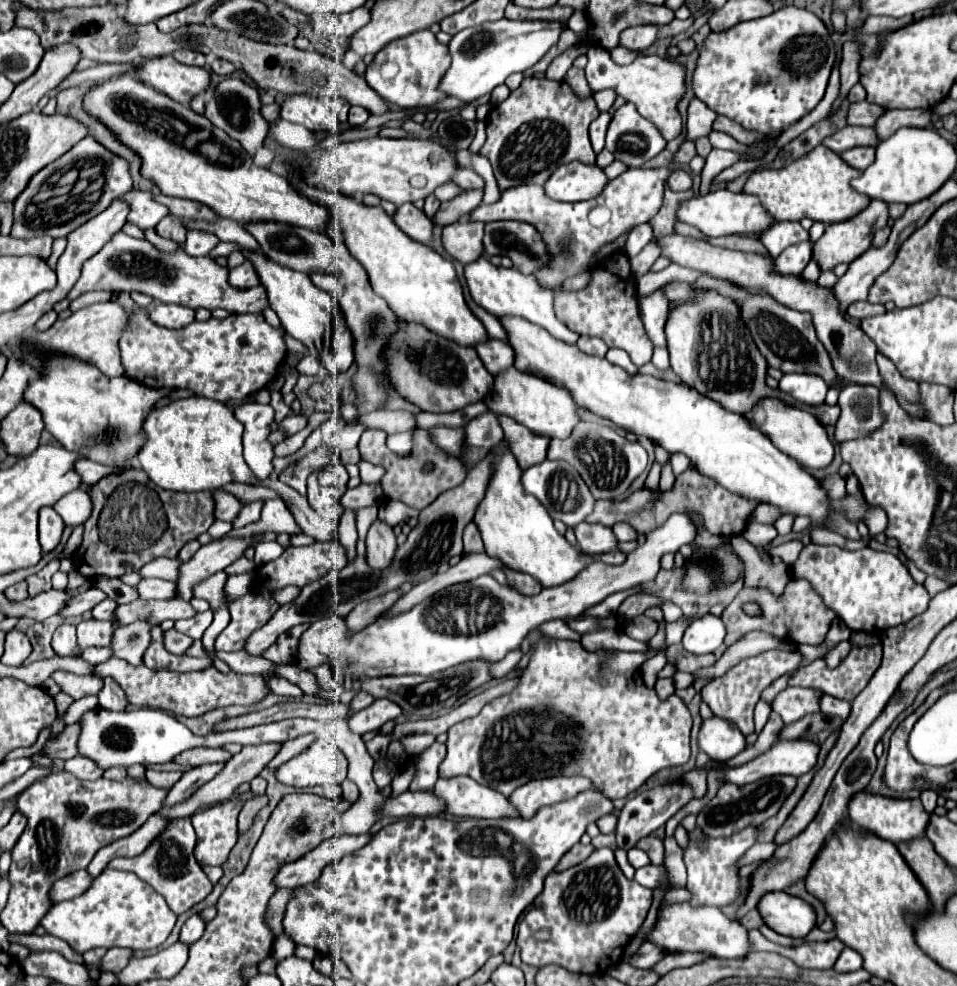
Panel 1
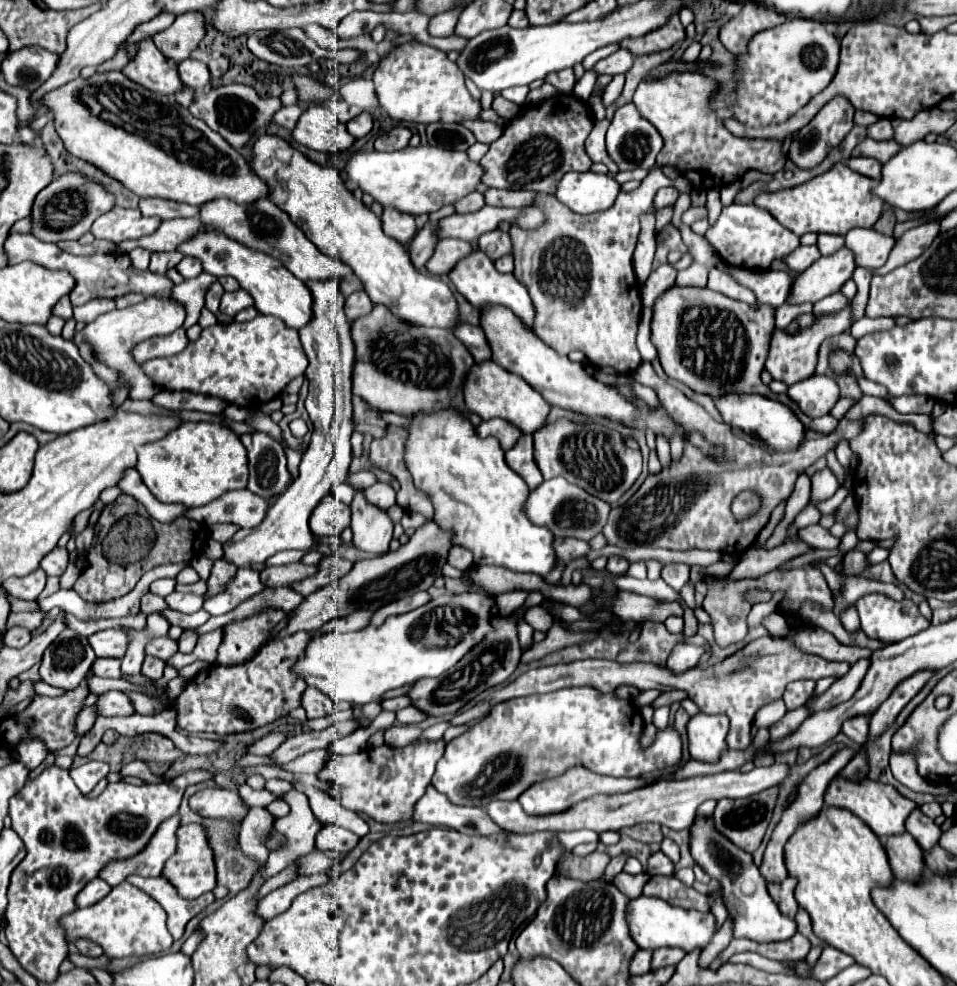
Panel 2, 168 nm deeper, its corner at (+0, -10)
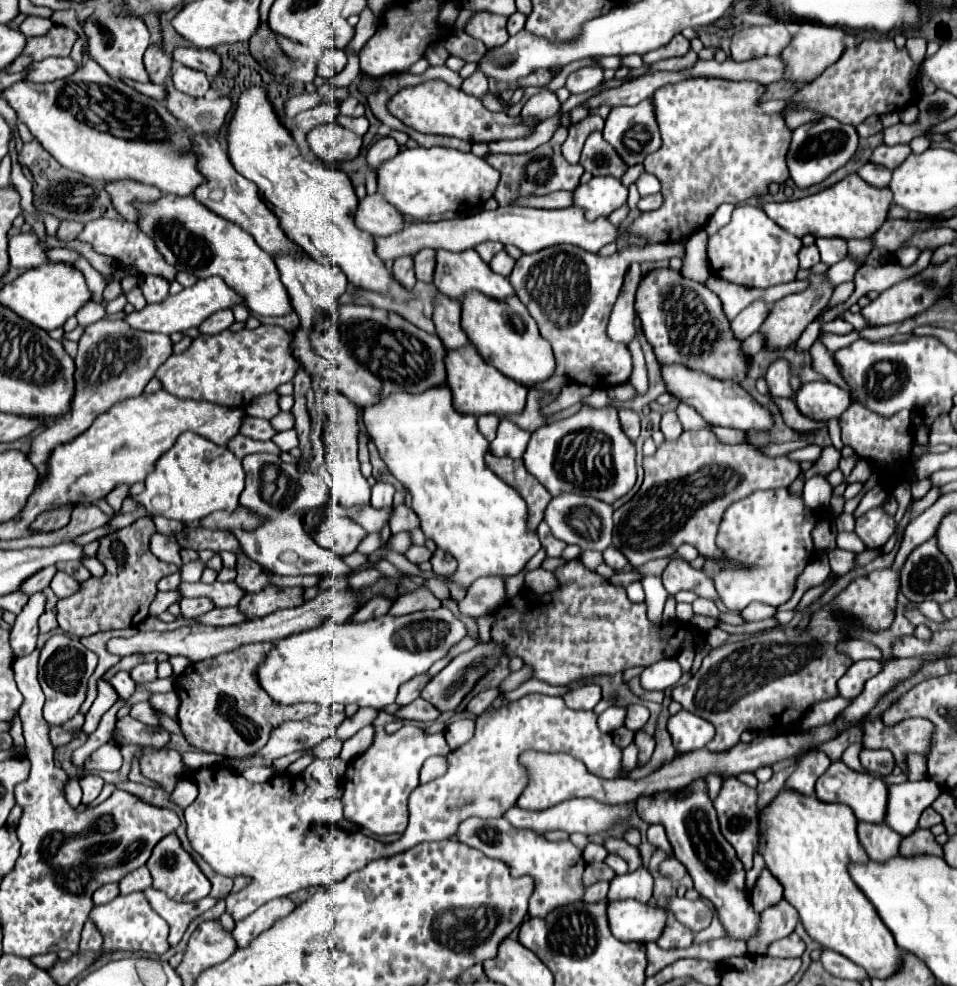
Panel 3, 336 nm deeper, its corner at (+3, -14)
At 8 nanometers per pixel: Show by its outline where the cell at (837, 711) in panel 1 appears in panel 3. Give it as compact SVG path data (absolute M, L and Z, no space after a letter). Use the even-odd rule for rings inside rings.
M862 750L860 752L860 762L866 770L872 770L878 774L890 774L892 768L894 768L894 758L892 758L892 752L888 750Z

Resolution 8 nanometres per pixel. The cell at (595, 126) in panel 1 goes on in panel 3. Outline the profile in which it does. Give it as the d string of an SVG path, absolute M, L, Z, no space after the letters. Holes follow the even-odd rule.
M592 132L582 148L580 164L584 170L592 172L594 176L614 176L620 178L624 174L624 164L620 162L620 156L604 142L602 132Z

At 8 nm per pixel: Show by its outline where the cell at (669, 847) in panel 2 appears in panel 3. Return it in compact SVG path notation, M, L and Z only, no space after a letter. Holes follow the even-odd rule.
M650 826L648 828L648 842L660 850L664 850L666 854L672 854L672 846L668 842L668 836L666 836L666 830L664 826Z

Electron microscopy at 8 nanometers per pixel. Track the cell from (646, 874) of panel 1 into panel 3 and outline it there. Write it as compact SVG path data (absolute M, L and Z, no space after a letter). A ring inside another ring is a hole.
M680 896L668 898L668 910L676 916L678 922L682 922L694 932L704 930L714 916L712 908L704 900L688 900Z

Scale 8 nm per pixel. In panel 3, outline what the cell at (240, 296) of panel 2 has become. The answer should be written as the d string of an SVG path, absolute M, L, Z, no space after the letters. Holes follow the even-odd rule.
M220 310L200 324L200 332L202 334L216 334L216 332L222 332L222 330L230 328L232 322L234 322L232 310Z

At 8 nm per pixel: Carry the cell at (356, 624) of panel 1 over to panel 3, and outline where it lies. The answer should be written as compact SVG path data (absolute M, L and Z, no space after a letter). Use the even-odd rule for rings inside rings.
M418 588L414 592L406 592L400 598L396 598L396 602L390 608L390 616L404 616L404 614L412 614L418 610L426 610L426 608L440 608L440 600L426 588Z

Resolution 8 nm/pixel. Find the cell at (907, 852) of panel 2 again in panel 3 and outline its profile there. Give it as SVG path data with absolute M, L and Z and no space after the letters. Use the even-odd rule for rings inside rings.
M860 822L858 838L862 840L862 846L866 848L870 860L874 862L886 862L896 858L900 842L902 842L902 836L896 834L888 824L868 826L866 822Z

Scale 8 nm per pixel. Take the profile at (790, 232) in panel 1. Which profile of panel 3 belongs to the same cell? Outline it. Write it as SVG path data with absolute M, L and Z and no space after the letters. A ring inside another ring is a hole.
M816 244L802 246L802 250L798 252L798 258L800 258L800 268L804 268L804 270L812 268L814 264L818 264L820 262L820 254L818 254Z

